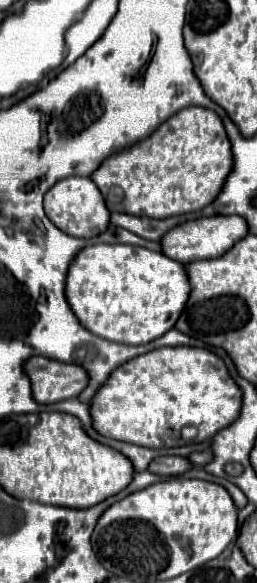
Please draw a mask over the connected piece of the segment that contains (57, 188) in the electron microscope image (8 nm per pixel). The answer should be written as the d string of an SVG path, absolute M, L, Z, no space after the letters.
M66 177L58 181L50 191L44 195L44 211L50 221L56 223L56 227L72 237L92 239L104 233L110 225L110 211L106 207L106 201L102 199L102 193L92 183L90 177Z

